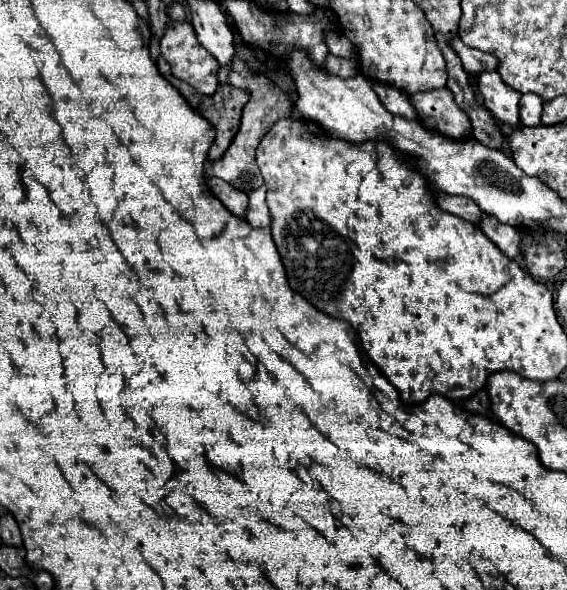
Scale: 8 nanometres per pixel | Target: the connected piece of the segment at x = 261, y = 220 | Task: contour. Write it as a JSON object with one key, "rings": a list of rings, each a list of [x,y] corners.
{"rings":[[[261,186],[249,194],[249,212],[247,212],[245,220],[253,228],[263,228],[263,226],[271,224],[269,210],[265,206],[265,186]]]}

